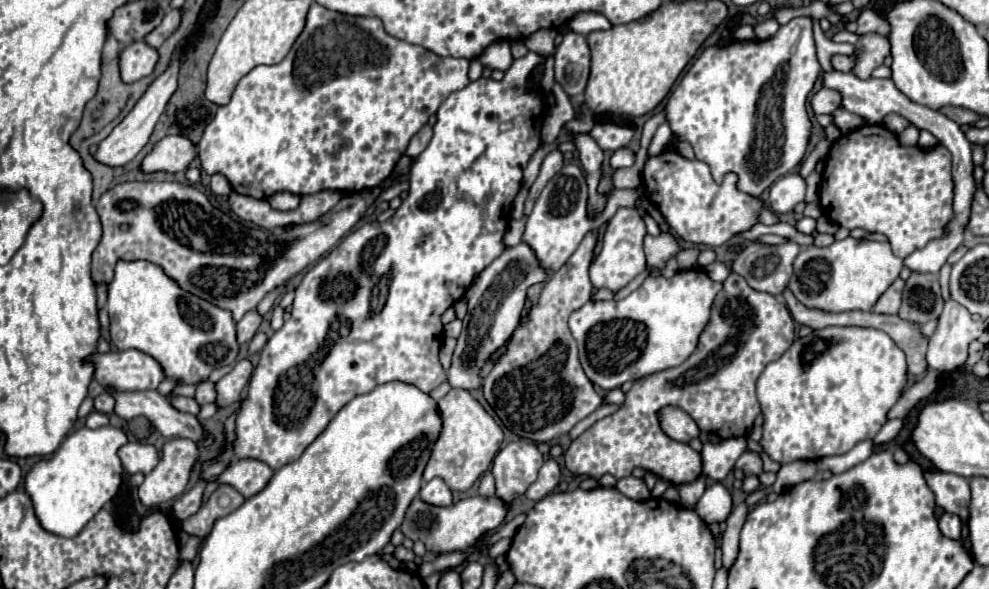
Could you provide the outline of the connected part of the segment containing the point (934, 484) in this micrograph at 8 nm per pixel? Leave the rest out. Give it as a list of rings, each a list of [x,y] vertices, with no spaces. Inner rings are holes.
[[[926,473],[928,487],[940,505],[948,513],[956,513],[964,523],[970,519],[970,485],[968,479],[954,473]]]

